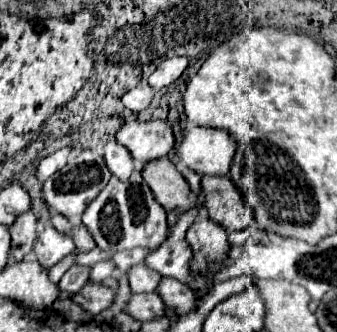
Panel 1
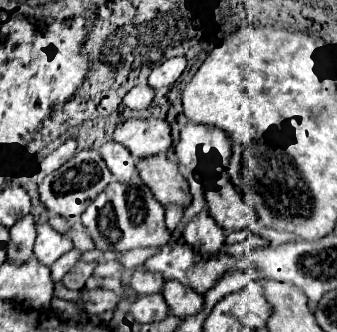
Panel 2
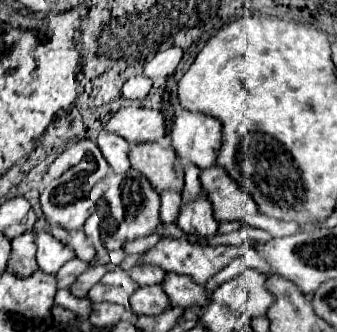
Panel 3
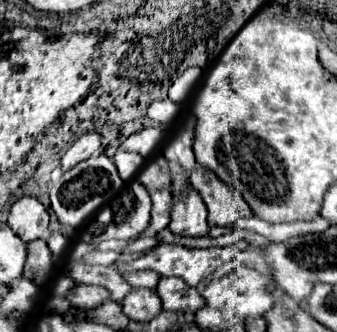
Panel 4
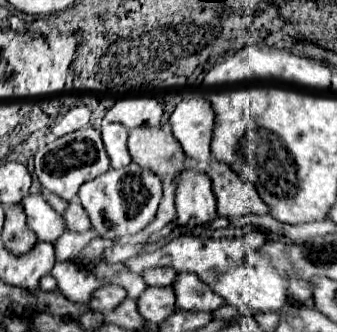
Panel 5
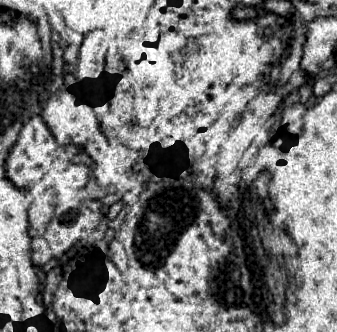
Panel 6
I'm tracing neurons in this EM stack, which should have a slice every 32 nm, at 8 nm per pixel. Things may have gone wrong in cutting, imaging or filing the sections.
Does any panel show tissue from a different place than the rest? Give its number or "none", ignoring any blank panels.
6

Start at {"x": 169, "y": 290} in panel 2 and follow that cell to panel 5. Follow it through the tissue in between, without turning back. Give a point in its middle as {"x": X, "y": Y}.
{"x": 192, "y": 295}

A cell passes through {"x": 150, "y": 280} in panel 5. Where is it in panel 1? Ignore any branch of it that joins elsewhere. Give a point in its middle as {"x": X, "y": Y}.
{"x": 142, "y": 280}

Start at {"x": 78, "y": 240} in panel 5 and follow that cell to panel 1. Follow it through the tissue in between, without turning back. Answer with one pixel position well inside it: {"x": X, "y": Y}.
{"x": 56, "y": 273}

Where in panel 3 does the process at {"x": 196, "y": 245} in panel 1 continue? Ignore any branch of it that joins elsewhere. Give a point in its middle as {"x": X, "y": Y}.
{"x": 196, "y": 217}

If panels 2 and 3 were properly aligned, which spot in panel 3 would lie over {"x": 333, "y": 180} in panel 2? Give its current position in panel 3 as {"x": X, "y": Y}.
{"x": 330, "y": 170}

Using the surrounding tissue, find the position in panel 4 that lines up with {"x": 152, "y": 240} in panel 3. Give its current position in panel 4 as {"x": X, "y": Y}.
{"x": 144, "y": 243}

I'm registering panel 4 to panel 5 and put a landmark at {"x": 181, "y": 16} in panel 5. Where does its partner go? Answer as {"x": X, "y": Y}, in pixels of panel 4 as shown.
{"x": 190, "y": 6}

